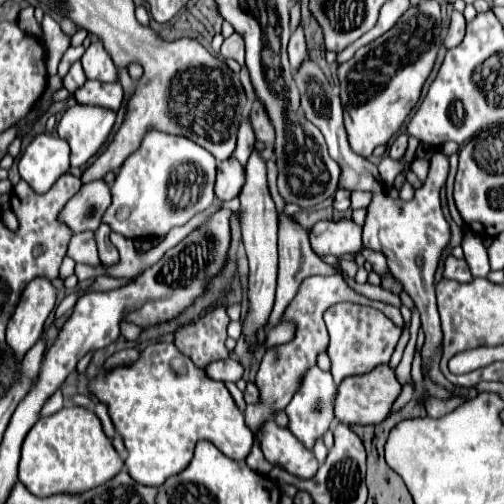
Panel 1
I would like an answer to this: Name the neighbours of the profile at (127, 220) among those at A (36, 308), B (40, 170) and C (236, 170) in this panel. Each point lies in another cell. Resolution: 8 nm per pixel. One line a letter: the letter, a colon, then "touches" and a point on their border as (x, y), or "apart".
A: apart
B: apart
C: touches (214, 181)

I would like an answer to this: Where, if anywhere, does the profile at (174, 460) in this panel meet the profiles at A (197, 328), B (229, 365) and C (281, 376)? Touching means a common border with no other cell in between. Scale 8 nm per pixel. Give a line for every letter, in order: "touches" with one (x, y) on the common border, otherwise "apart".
A: touches (186, 356)
B: touches (212, 378)
C: touches (247, 425)

